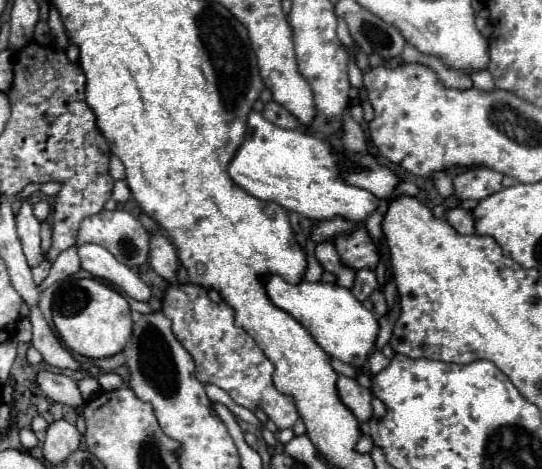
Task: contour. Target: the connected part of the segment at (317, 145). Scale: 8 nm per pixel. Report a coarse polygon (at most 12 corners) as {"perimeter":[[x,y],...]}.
{"perimeter":[[250,113],[228,175],[312,221],[366,221],[378,199],[340,179],[322,137]]}

